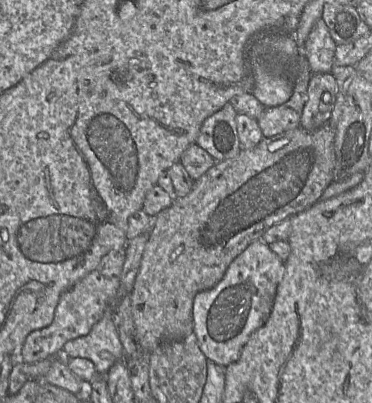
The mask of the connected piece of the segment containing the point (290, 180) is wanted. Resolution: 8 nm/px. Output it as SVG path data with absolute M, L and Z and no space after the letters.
M329 122L312 131L299 126L272 137L263 137L254 148L241 149L236 157L216 162L194 181L188 195L174 197L170 207L152 217L153 226L130 294L136 337L143 349L153 352L163 342L179 341L191 334L196 294L216 286L231 262L251 243L260 240L270 227L320 201L322 193L333 181L334 139L335 133Z

